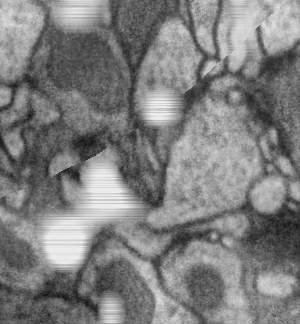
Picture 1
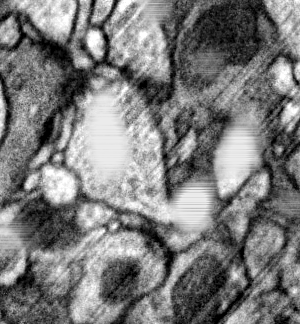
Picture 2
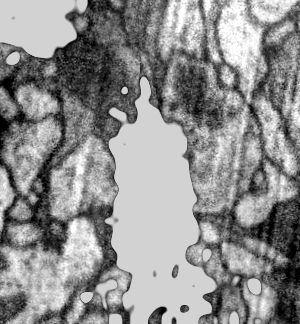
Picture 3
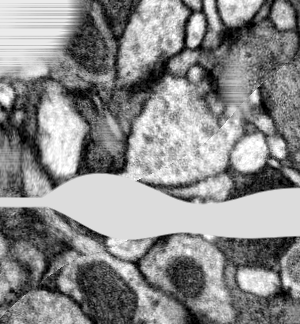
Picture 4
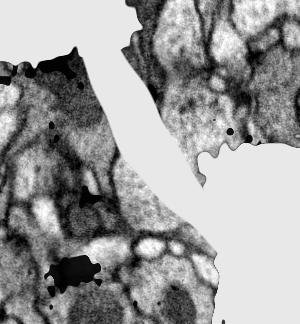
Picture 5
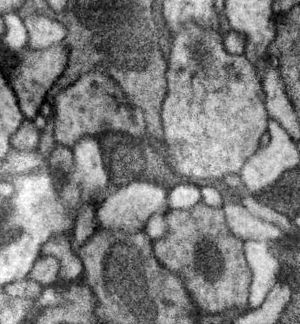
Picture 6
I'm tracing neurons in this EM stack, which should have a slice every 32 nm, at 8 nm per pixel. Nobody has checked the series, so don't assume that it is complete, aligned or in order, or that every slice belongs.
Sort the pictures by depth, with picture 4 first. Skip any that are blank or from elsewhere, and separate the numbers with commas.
4, 1, 2, 5, 6, 3

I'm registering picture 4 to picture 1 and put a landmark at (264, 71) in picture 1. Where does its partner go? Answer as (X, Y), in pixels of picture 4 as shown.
(223, 43)

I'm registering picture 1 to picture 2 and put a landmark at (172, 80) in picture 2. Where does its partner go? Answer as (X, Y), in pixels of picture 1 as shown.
(132, 108)

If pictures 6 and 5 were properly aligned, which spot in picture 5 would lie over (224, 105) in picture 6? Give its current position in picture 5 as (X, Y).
(211, 141)

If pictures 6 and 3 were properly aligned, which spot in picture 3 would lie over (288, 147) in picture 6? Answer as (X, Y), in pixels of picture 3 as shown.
(283, 181)

